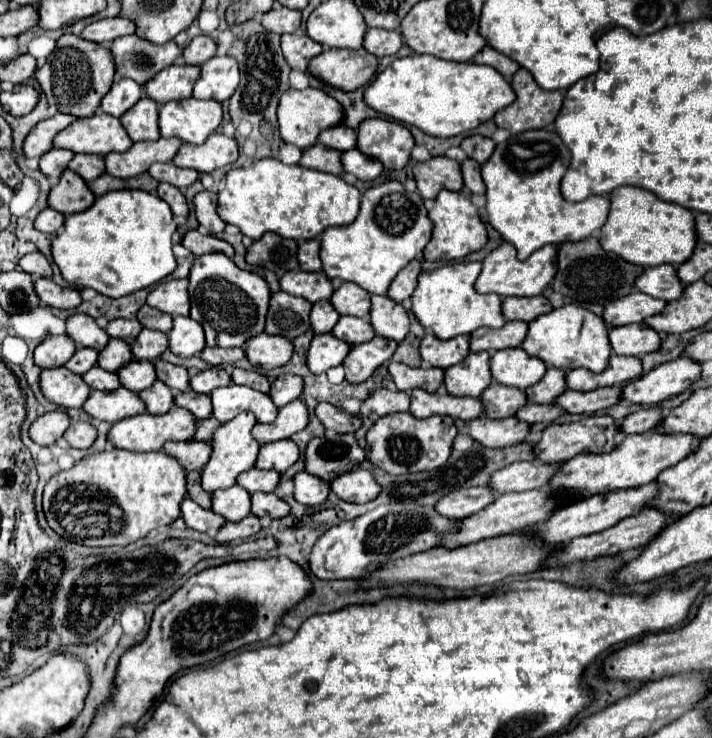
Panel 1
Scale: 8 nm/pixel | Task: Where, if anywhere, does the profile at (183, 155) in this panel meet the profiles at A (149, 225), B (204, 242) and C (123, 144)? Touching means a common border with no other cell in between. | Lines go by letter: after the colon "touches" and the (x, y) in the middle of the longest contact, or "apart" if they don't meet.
A: apart
B: apart
C: apart

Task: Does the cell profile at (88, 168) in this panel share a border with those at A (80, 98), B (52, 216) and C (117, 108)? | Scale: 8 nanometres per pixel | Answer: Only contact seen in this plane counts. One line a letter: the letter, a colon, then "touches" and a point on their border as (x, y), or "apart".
A: apart
B: apart
C: apart

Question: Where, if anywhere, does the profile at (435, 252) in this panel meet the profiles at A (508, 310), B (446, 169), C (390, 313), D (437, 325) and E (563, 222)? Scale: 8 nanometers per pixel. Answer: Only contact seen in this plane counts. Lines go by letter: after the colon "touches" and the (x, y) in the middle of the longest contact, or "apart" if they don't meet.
A: apart
B: touches (448, 190)
C: apart
D: touches (453, 261)
E: touches (484, 220)

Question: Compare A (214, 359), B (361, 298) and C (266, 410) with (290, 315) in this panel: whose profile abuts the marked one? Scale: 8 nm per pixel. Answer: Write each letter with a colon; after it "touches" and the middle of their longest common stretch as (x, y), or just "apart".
A: apart
B: apart
C: apart

